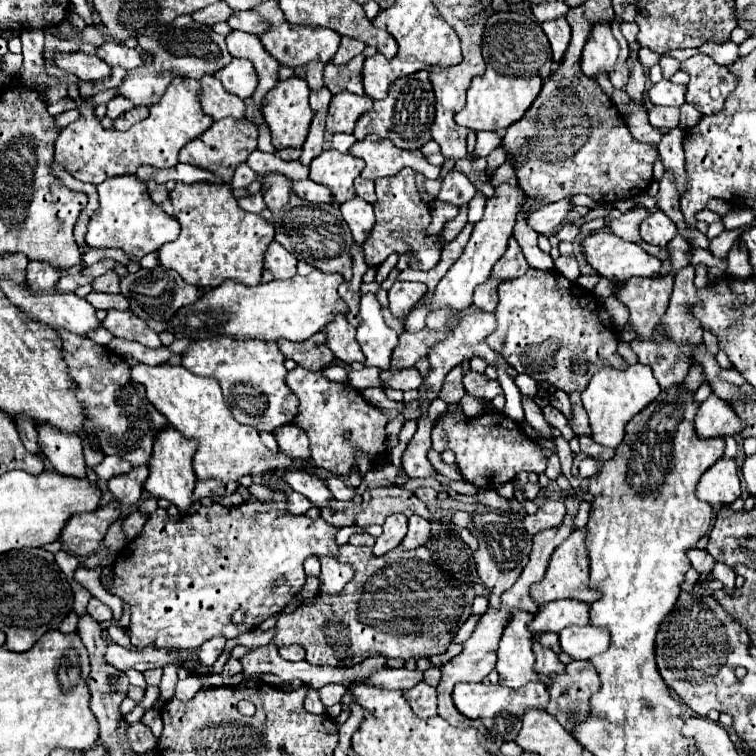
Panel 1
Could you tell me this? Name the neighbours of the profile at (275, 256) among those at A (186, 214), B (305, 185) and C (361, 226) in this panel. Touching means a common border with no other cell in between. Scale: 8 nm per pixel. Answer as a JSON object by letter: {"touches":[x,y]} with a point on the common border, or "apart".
{"A":{"touches":[264,254]},"B":"apart","C":"apart"}

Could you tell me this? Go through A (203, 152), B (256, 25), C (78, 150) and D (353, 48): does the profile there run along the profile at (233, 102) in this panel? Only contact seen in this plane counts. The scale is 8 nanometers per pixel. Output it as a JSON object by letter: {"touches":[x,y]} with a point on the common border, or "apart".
{"A":{"touches":[229,116]},"B":"apart","C":{"touches":[201,103]},"D":"apart"}

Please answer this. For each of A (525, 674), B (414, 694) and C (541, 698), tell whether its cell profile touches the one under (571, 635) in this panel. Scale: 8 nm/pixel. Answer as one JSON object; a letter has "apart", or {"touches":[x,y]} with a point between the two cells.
{"A":"apart","B":"apart","C":"apart"}

